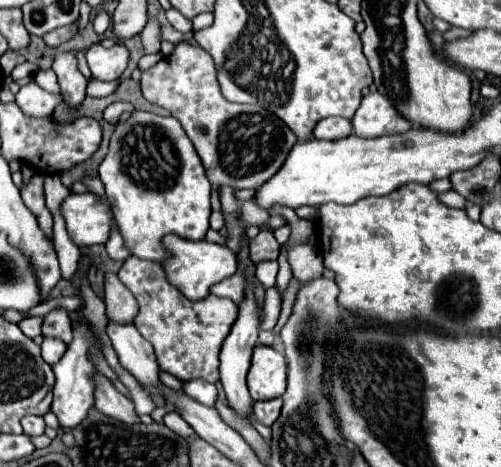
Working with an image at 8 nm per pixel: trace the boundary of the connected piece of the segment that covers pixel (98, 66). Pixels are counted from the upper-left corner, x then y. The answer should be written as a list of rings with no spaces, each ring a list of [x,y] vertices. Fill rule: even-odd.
[[[95,43],[87,49],[85,55],[93,77],[99,81],[119,79],[129,63],[129,49],[123,43],[117,43],[113,47],[103,47],[101,43]]]

